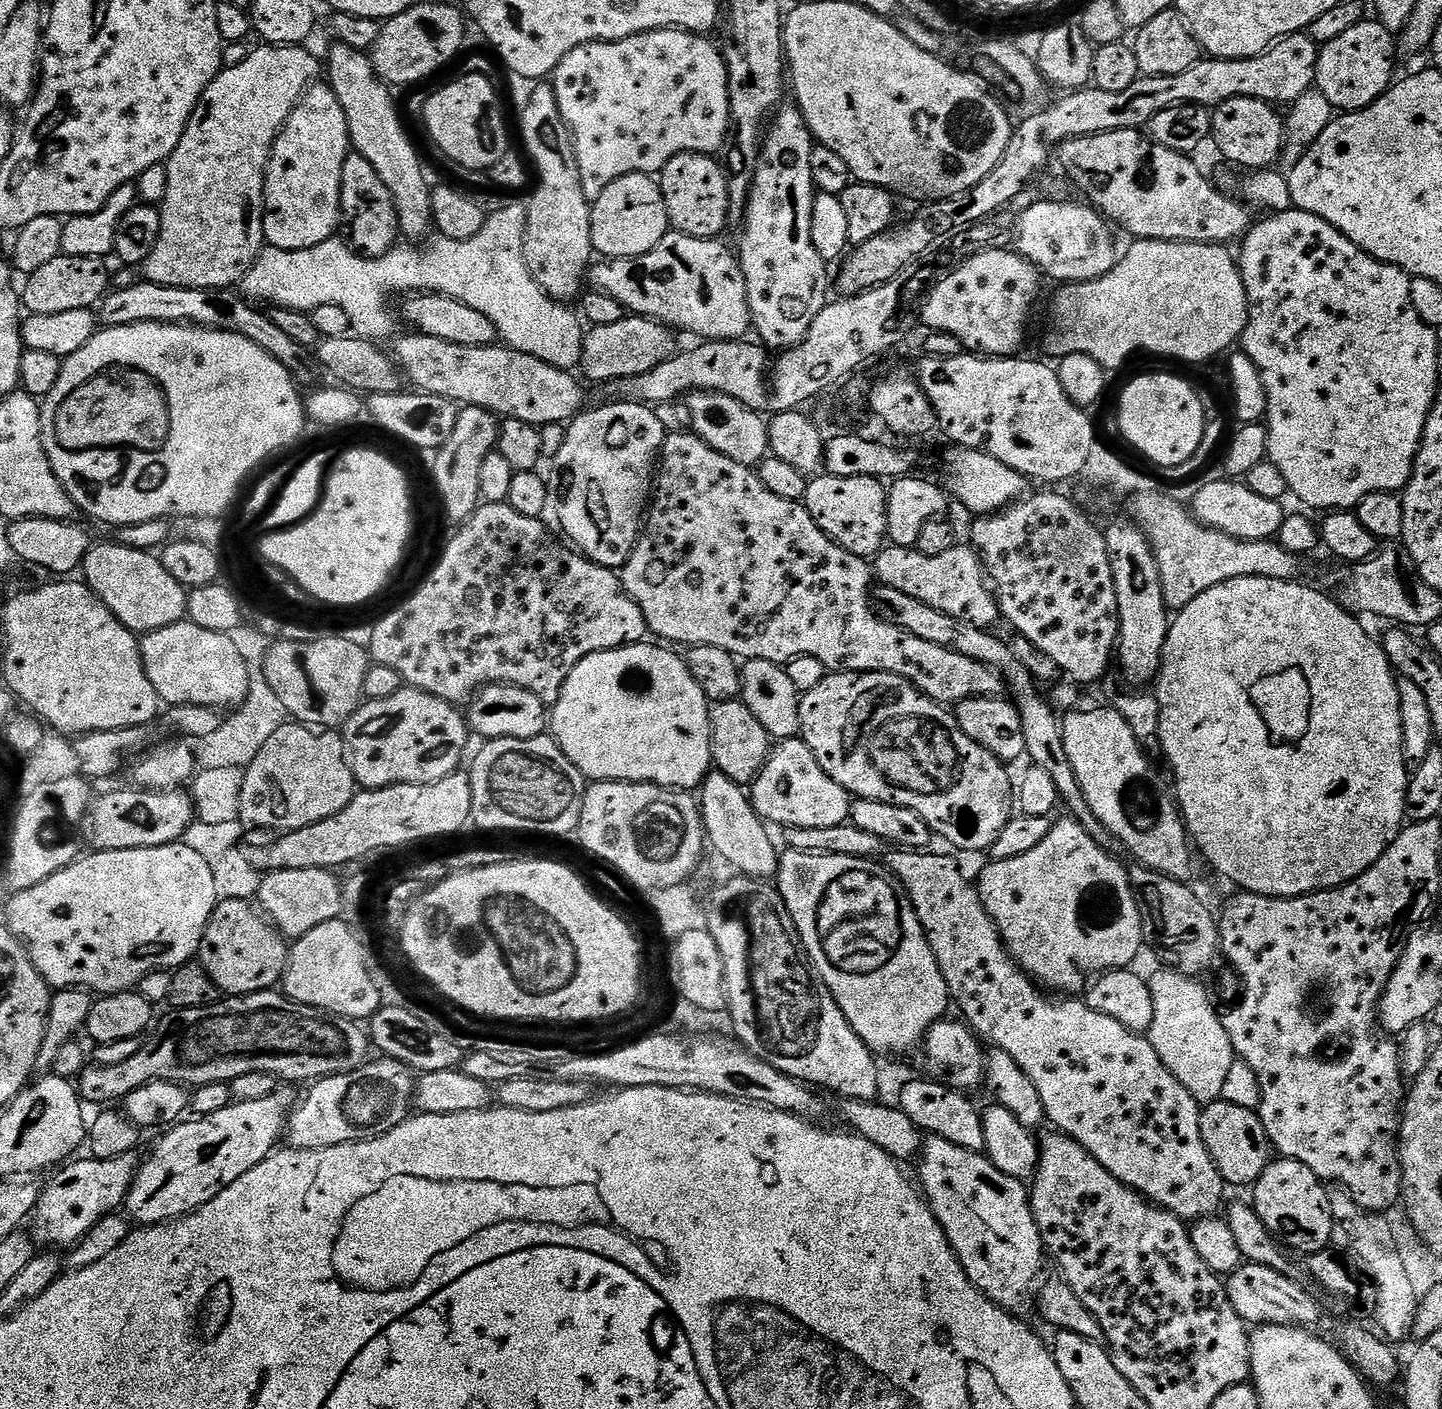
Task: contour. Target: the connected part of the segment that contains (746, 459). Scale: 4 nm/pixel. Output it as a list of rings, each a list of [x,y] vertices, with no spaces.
[[[693,392],[687,397],[691,431],[706,441],[718,454],[742,462],[742,466],[755,469],[769,455],[768,420],[753,408],[717,392]]]

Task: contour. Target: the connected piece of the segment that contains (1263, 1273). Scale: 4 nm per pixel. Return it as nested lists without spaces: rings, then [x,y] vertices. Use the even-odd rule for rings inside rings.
[[[1244,1262],[1227,1277],[1226,1287],[1230,1302],[1245,1325],[1294,1324],[1312,1330],[1317,1327],[1315,1324],[1323,1322],[1324,1308],[1298,1281],[1286,1274],[1278,1274],[1278,1270],[1270,1266]]]

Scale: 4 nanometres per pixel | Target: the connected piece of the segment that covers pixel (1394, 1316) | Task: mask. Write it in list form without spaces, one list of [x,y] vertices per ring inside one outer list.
[[[1333,1191],[1330,1195],[1330,1210],[1334,1230],[1332,1244],[1342,1252],[1349,1252],[1356,1257],[1365,1272],[1368,1273],[1371,1283],[1376,1290],[1376,1310],[1374,1319],[1380,1323],[1379,1331],[1389,1341],[1397,1342],[1410,1332],[1410,1325],[1416,1305],[1418,1291],[1411,1277],[1408,1276],[1408,1261],[1406,1256],[1399,1252],[1397,1242],[1398,1233],[1393,1228],[1393,1221],[1384,1214],[1373,1214],[1366,1211],[1349,1192]]]

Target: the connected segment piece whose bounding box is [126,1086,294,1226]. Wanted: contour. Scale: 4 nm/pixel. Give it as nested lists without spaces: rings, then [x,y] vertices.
[[[280,1086],[266,1098],[258,1098],[256,1102],[233,1102],[218,1110],[218,1114],[185,1119],[169,1127],[165,1131],[168,1133],[153,1146],[152,1153],[145,1160],[143,1157],[142,1163],[137,1167],[132,1189],[128,1191],[127,1215],[133,1221],[136,1219],[135,1223],[140,1226],[167,1224],[169,1220],[178,1220],[189,1212],[196,1212],[222,1190],[226,1190],[226,1186],[238,1182],[242,1174],[254,1170],[254,1166],[258,1166],[267,1156],[272,1155],[281,1143],[279,1140],[285,1135],[288,1118],[294,1107],[292,1092],[288,1088],[291,1087]]]

